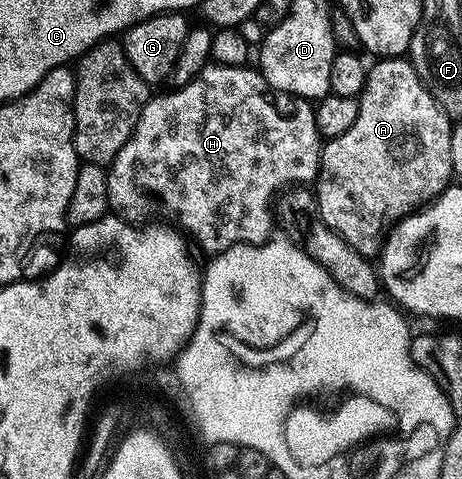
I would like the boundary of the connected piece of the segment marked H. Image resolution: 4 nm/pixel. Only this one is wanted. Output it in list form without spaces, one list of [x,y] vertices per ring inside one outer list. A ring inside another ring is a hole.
[[[207,65],[187,85],[166,90],[166,95],[154,94],[150,98],[139,113],[139,121],[135,125],[131,137],[123,145],[123,149],[119,149],[119,153],[107,167],[106,187],[109,194],[109,207],[120,218],[134,225],[141,225],[146,221],[153,220],[172,221],[182,232],[188,233],[190,236],[193,234],[197,238],[198,245],[203,250],[209,251],[208,253],[226,251],[228,247],[233,247],[237,243],[263,243],[270,238],[272,231],[269,230],[275,227],[275,211],[271,206],[275,196],[288,185],[309,185],[316,180],[317,170],[321,168],[323,140],[315,129],[314,104],[307,99],[298,99],[296,95],[274,91],[269,86],[269,82],[262,77],[260,70],[253,68],[252,71],[251,68],[252,66],[249,65],[244,67]]]

